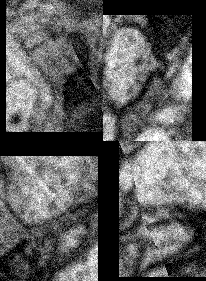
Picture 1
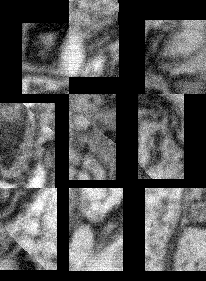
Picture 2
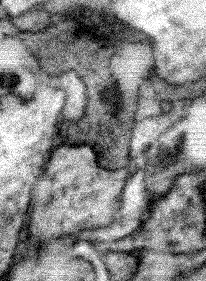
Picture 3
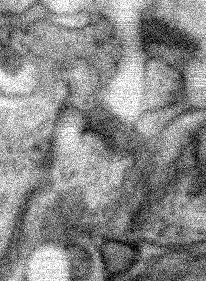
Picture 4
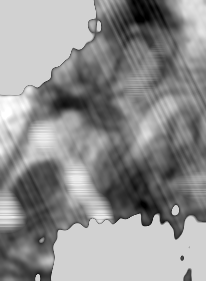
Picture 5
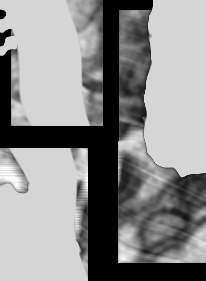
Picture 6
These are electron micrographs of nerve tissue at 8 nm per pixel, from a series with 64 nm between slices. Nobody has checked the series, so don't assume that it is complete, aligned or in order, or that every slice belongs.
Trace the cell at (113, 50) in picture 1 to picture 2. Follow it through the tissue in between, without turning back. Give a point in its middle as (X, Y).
(201, 263)

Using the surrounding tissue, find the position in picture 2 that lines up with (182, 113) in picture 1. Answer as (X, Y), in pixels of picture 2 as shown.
(179, 59)

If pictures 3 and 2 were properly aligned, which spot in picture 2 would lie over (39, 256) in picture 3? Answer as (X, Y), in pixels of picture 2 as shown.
(88, 247)

